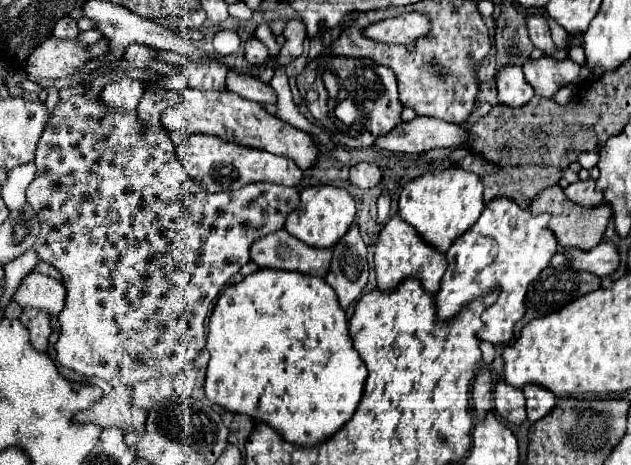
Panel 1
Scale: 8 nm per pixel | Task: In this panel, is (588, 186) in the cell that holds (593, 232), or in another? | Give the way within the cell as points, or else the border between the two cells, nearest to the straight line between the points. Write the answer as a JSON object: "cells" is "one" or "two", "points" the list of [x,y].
{"cells":"two","points":[[563,186],[566,198],[569,198],[570,202],[574,202],[574,204],[583,206],[585,209],[594,209],[603,203]]}

